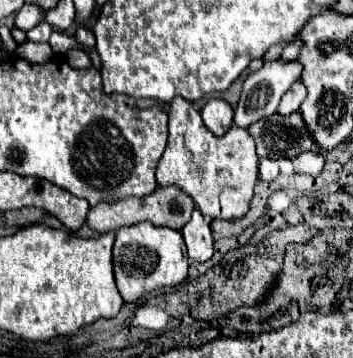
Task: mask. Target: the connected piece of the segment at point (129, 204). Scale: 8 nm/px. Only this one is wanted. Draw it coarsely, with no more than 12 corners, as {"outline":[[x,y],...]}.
{"outline":[[178,187],[100,203],[86,223],[98,233],[150,221],[182,229],[194,201]]}

